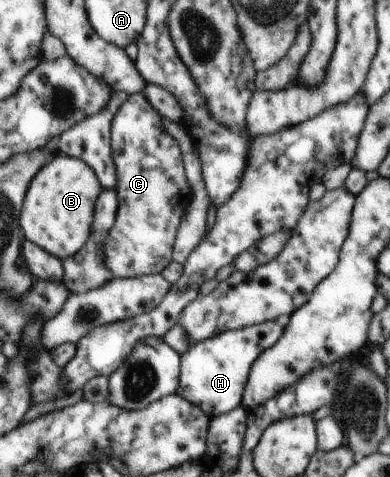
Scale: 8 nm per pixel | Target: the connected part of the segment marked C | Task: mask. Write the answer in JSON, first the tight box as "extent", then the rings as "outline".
{"extent":[104,93,192,278],"outline":[[[142,93],[129,94],[120,111],[112,121],[112,159],[116,167],[116,193],[118,209],[116,219],[108,239],[104,244],[104,258],[108,271],[114,278],[131,278],[152,275],[161,271],[173,260],[176,234],[188,205],[192,199],[192,189],[186,179],[182,151],[176,138],[172,137],[162,123],[164,117],[148,103]]]}

